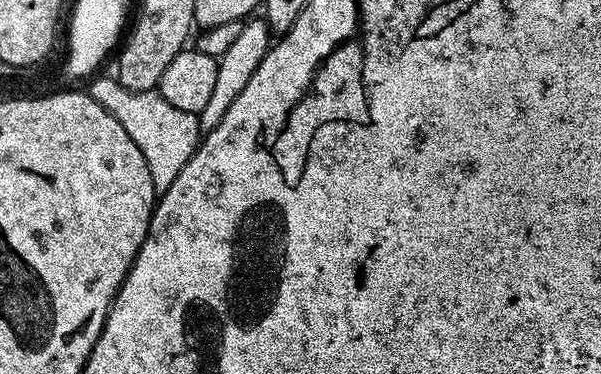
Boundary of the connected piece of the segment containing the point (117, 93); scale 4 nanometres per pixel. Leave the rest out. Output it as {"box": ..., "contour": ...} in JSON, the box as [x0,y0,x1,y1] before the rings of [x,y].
{"box":[86,75,201,194],"contour":[[[114,75],[98,76],[90,81],[91,85],[86,85],[87,95],[93,98],[93,102],[105,106],[105,110],[109,110],[109,114],[113,114],[113,118],[117,118],[117,122],[125,126],[125,134],[129,134],[129,138],[137,142],[137,150],[145,154],[149,174],[153,174],[156,193],[162,194],[169,186],[173,186],[173,178],[177,178],[177,174],[185,170],[185,162],[189,162],[199,146],[201,129],[198,115],[177,110],[177,106],[165,102],[165,98],[161,98],[157,90],[134,92],[121,86]]]}

